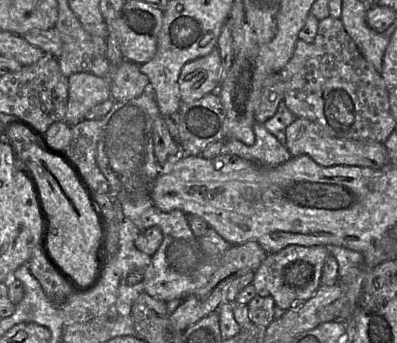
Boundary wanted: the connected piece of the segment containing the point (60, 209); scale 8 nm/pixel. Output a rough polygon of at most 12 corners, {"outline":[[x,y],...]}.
{"outline":[[36,140],[20,154],[49,218],[50,254],[78,284],[100,235],[68,163]]}

